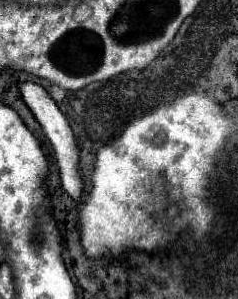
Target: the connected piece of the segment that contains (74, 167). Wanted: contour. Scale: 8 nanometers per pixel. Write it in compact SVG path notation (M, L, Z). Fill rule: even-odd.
M33 82L21 84L21 96L23 96L25 104L31 108L33 116L37 118L37 122L41 124L45 136L47 136L47 138L51 140L51 144L53 144L55 158L57 158L57 166L59 166L61 188L63 188L73 200L79 200L81 194L83 194L83 178L81 178L81 172L79 172L79 148L77 148L75 134L73 134L73 130L71 130L69 120L67 120L65 114L57 108L57 104L53 102L53 98L47 94L47 90L41 88L39 84L33 84Z

